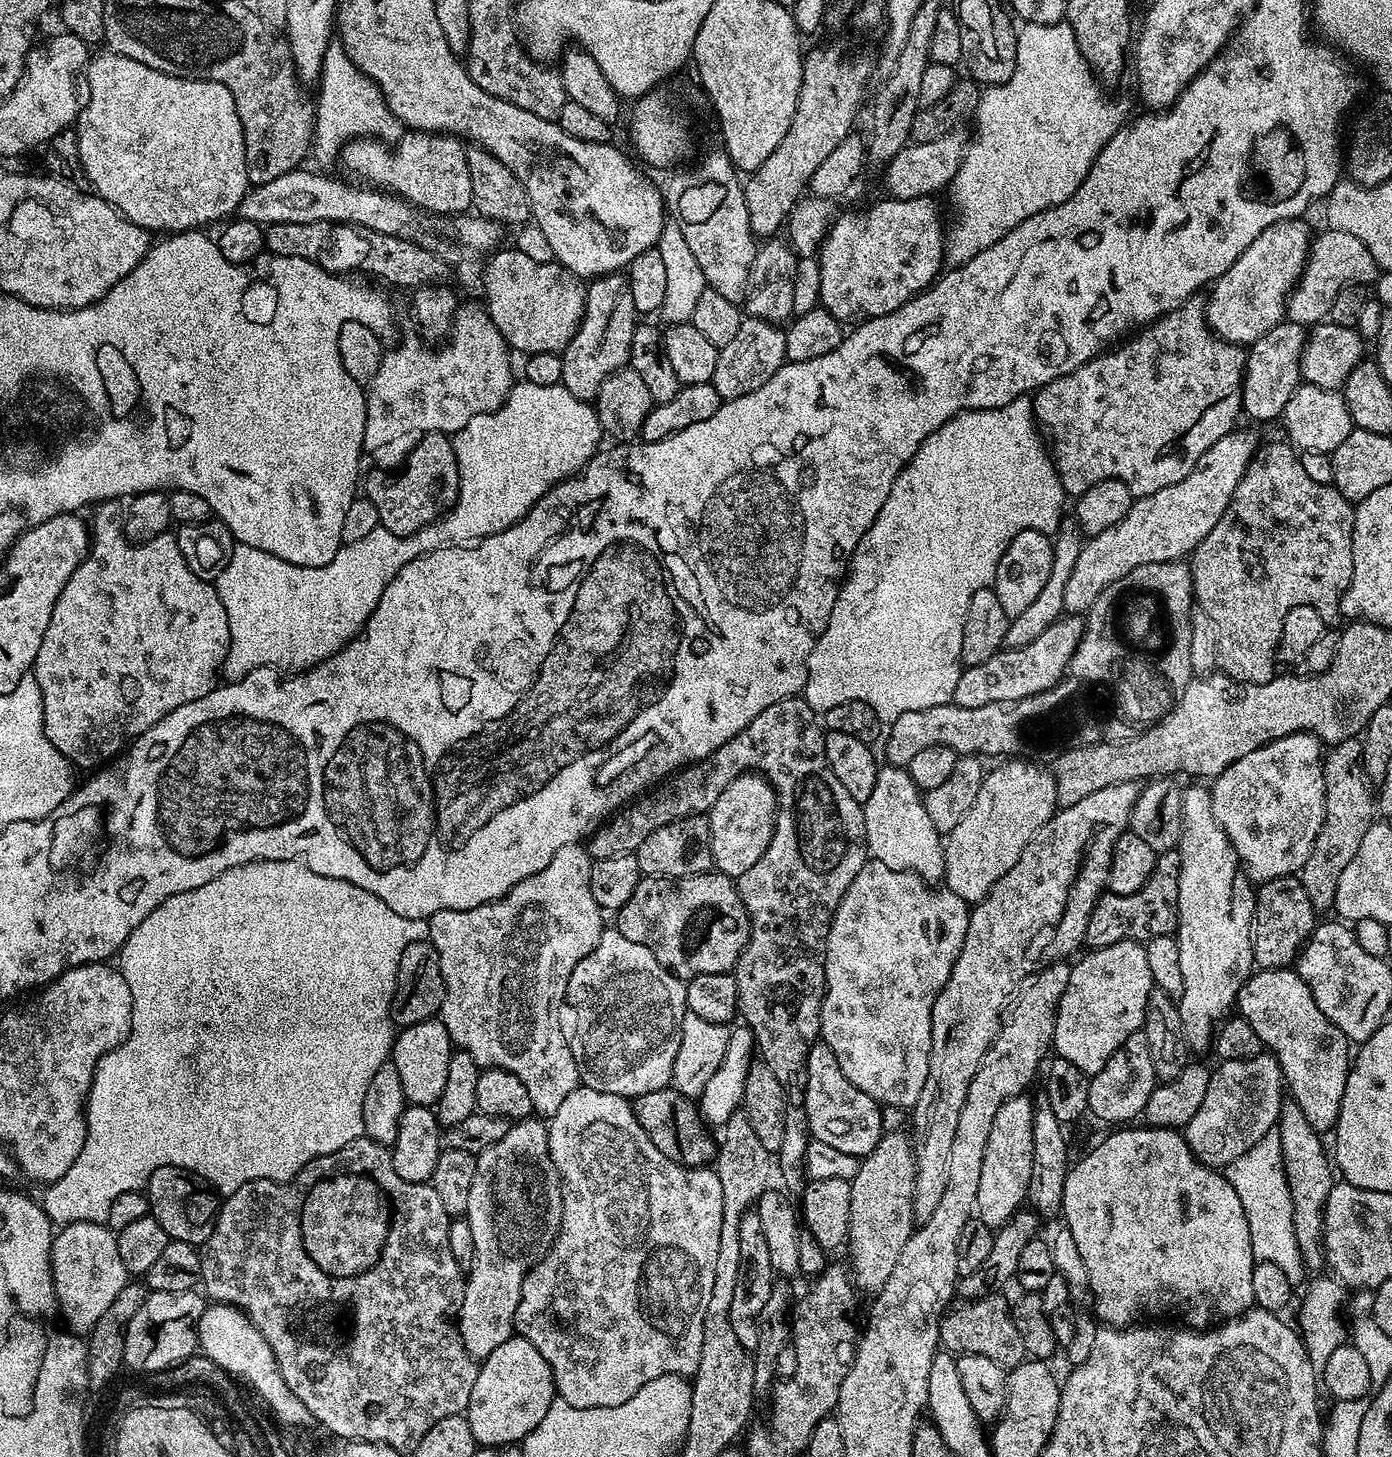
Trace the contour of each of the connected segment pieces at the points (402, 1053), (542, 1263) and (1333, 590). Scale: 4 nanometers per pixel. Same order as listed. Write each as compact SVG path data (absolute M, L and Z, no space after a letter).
M439 1018L418 1022L395 1033L390 1062L398 1070L404 1099L409 1105L434 1106L438 1098L442 1098L442 1089L446 1086L446 1069L450 1066L453 1051L450 1034Z
M578 1086L558 1106L556 1113L547 1121L548 1145L551 1160L559 1172L562 1186L563 1214L560 1233L546 1255L533 1264L522 1282L522 1294L516 1311L515 1331L538 1349L546 1358L554 1374L556 1394L575 1408L605 1408L626 1402L646 1383L664 1376L690 1378L697 1372L702 1354L703 1323L711 1287L714 1286L715 1263L718 1260L719 1239L722 1230L722 1184L715 1169L709 1167L686 1168L662 1154L646 1130L638 1126L631 1103L618 1094L606 1094L602 1090Z
M1283 443L1268 444L1265 448L1264 445L1257 447L1256 454L1253 456L1252 461L1249 462L1246 474L1242 474L1242 482L1238 482L1238 490L1234 490L1234 498L1226 506L1222 518L1218 518L1214 530L1210 530L1210 534L1206 534L1206 538L1202 538L1202 542L1198 542L1198 546L1190 554L1194 600L1199 611L1207 612L1210 622L1214 622L1214 634L1218 638L1218 658L1216 663L1219 671L1240 684L1265 684L1270 682L1274 675L1272 660L1274 664L1277 659L1276 647L1280 644L1282 624L1286 614L1290 610L1294 610L1294 606L1302 606L1303 604L1314 606L1325 614L1339 613L1340 600L1343 598L1345 590L1350 586L1354 574L1352 527L1354 526L1356 514L1353 501L1347 500L1331 483L1325 482L1323 484L1322 481L1315 480L1308 473L1307 466L1300 461L1301 453L1291 443Z

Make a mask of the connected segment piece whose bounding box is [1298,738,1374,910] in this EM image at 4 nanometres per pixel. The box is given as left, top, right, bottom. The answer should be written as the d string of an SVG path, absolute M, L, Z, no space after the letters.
M1356 738L1331 745L1322 756L1324 761L1324 821L1322 830L1318 830L1318 838L1314 838L1314 850L1310 850L1310 858L1306 858L1306 862L1298 873L1302 886L1306 886L1306 895L1317 910L1331 909L1335 905L1338 878L1342 870L1346 870L1350 858L1354 858L1366 830L1370 830L1370 826L1374 823L1374 788L1368 775L1364 773L1364 763L1360 761L1361 758L1362 743Z

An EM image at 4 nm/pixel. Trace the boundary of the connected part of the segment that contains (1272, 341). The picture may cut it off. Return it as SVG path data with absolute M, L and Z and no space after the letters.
M1281 322L1262 338L1258 338L1247 349L1244 357L1244 389L1240 407L1245 417L1252 420L1279 421L1286 410L1286 402L1296 393L1302 381L1300 363L1304 353L1304 343L1308 340L1305 325Z

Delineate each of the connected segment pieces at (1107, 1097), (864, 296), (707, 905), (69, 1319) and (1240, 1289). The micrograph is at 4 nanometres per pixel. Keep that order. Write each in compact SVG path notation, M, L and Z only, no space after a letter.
M1143 1030L1130 1034L1114 1054L1110 1054L1110 1062L1098 1070L1096 1076L1089 1079L1090 1102L1088 1112L1098 1119L1105 1120L1108 1126L1124 1126L1143 1113L1146 1101L1157 1086L1154 1058L1150 1058L1150 1042L1146 1042Z
M923 196L922 198L910 198L909 200L897 200L895 198L883 198L873 206L869 212L844 212L841 211L833 220L831 228L828 229L828 235L824 237L824 243L820 245L818 259L820 261L820 270L822 274L822 290L820 291L820 304L834 318L842 322L859 322L869 316L881 316L890 314L898 310L906 302L910 302L918 293L925 288L932 287L941 275L942 269L946 264L946 220L940 217L940 208L935 204L932 196Z
M715 870L697 876L683 876L681 879L663 876L641 877L630 901L617 911L616 916L616 930L624 938L640 946L646 946L662 967L685 982L693 980L698 974L732 972L752 929L737 881Z
M78 1222L63 1225L52 1238L52 1281L59 1315L73 1333L91 1333L107 1308L122 1294L130 1277L118 1254L116 1233L104 1224Z
M1124 1126L1112 1130L1108 1137L1097 1148L1092 1148L1080 1161L1073 1163L1068 1169L1066 1190L1064 1191L1064 1207L1062 1220L1074 1234L1074 1242L1078 1245L1078 1254L1082 1254L1084 1269L1088 1275L1087 1291L1092 1292L1091 1311L1101 1325L1114 1328L1127 1328L1135 1325L1143 1316L1177 1316L1181 1325L1197 1330L1207 1330L1225 1320L1235 1320L1244 1315L1255 1305L1254 1285L1252 1283L1252 1267L1256 1259L1252 1257L1250 1246L1250 1222L1246 1222L1246 1210L1242 1210L1242 1202L1234 1186L1230 1186L1227 1175L1223 1171L1204 1165L1192 1153L1185 1140L1185 1133L1174 1128L1150 1128Z

